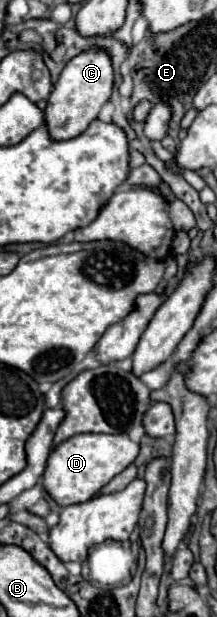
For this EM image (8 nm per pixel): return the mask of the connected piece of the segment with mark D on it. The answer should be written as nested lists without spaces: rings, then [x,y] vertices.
[[[75,434],[51,450],[43,474],[43,486],[59,506],[87,502],[111,478],[123,472],[137,454],[139,444],[135,444],[127,434]]]

